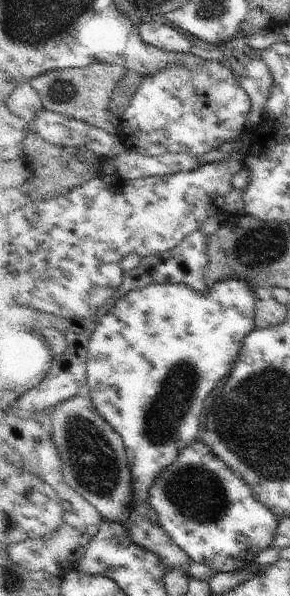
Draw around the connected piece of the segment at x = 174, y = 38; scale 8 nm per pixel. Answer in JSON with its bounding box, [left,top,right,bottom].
[139,20,193,52]

